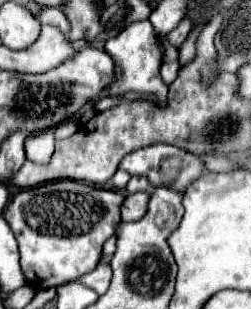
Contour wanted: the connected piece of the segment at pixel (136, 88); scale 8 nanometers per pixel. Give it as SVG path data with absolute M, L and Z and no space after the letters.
M149 20L133 22L127 28L123 28L117 36L109 38L105 42L105 52L113 58L113 64L115 64L115 72L113 72L115 78L105 90L107 96L115 98L115 96L123 96L127 92L137 92L141 96L151 96L153 104L159 108L167 106L169 86L159 76L159 70L163 64L163 50L159 44L159 34L153 30Z

